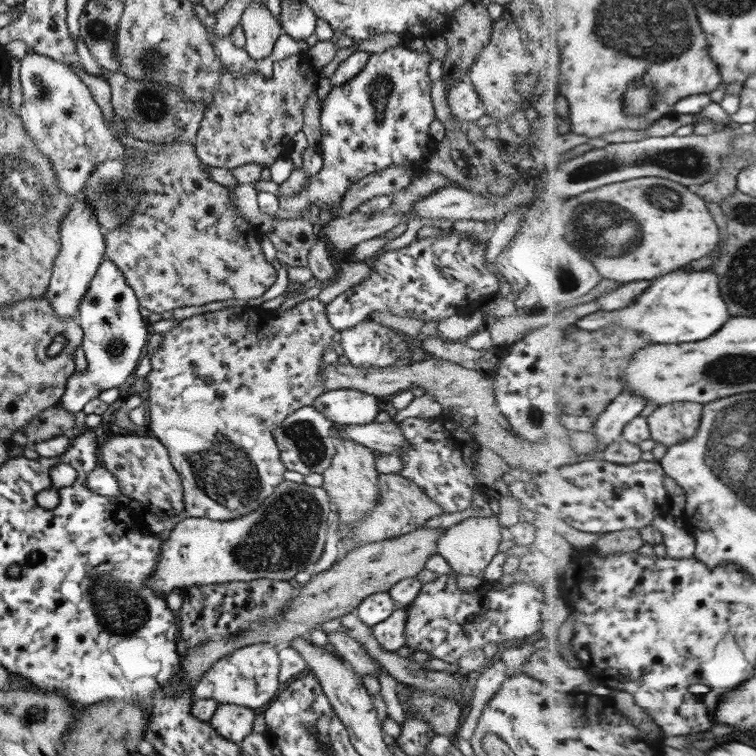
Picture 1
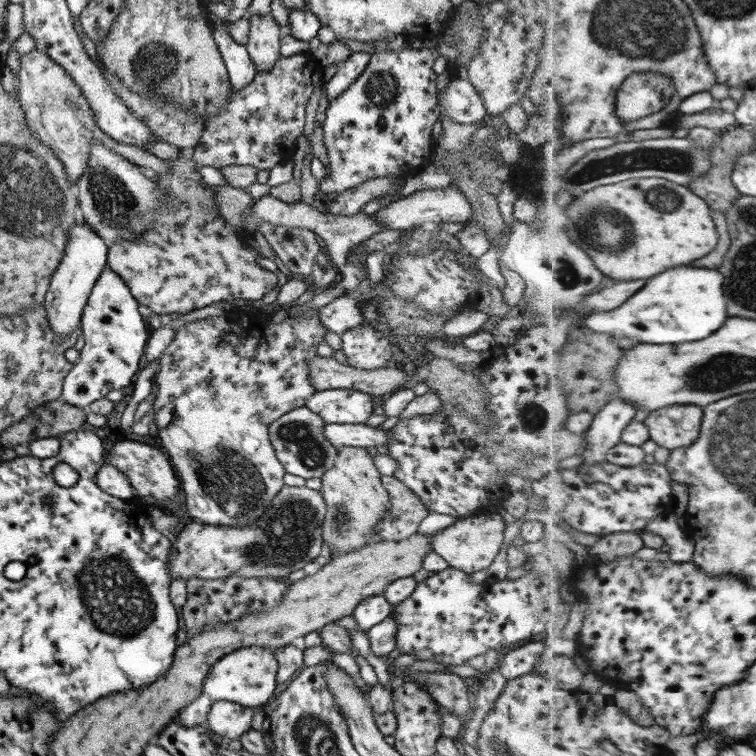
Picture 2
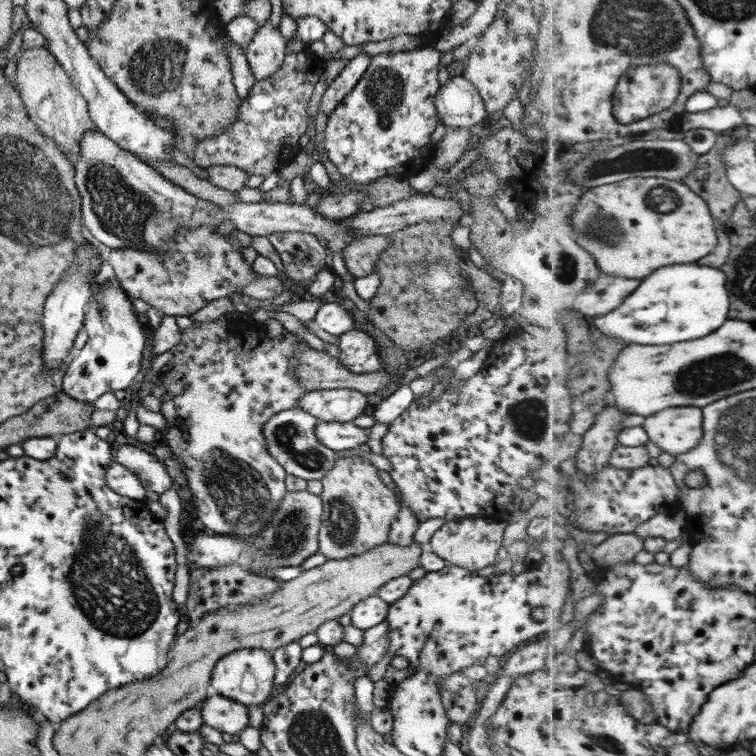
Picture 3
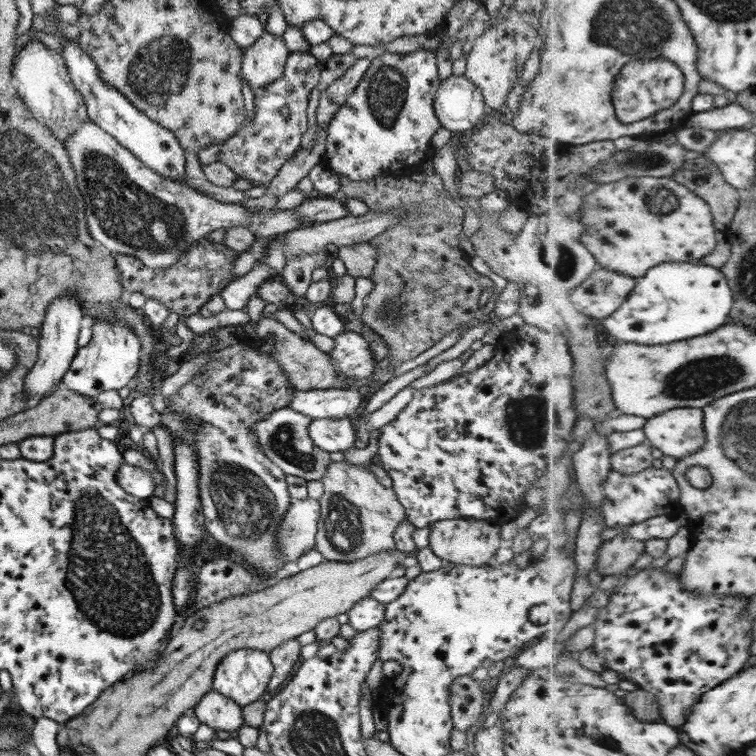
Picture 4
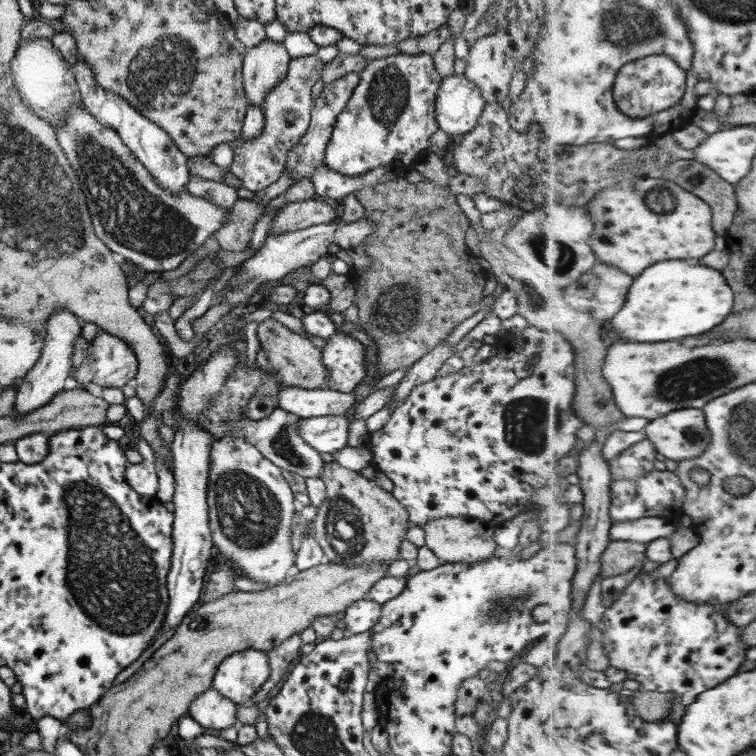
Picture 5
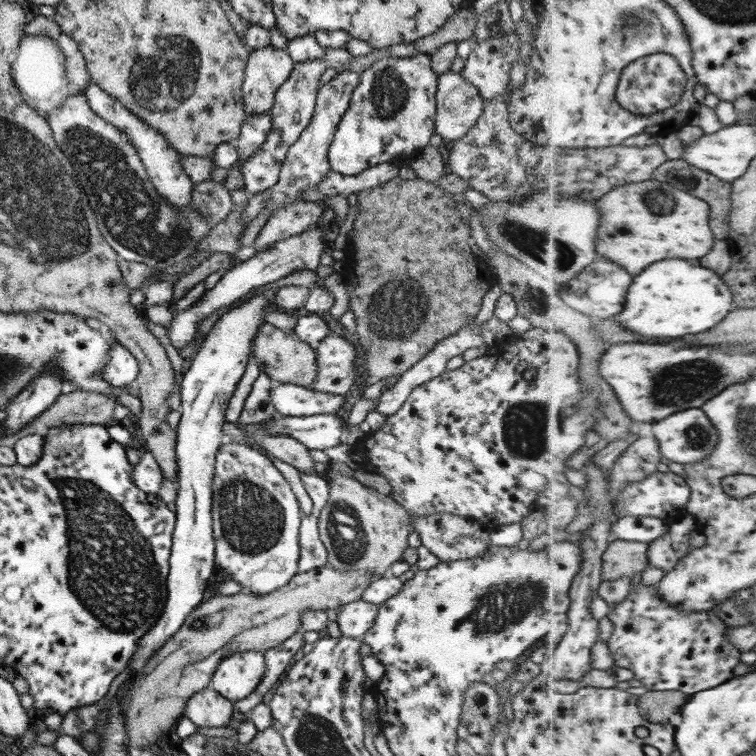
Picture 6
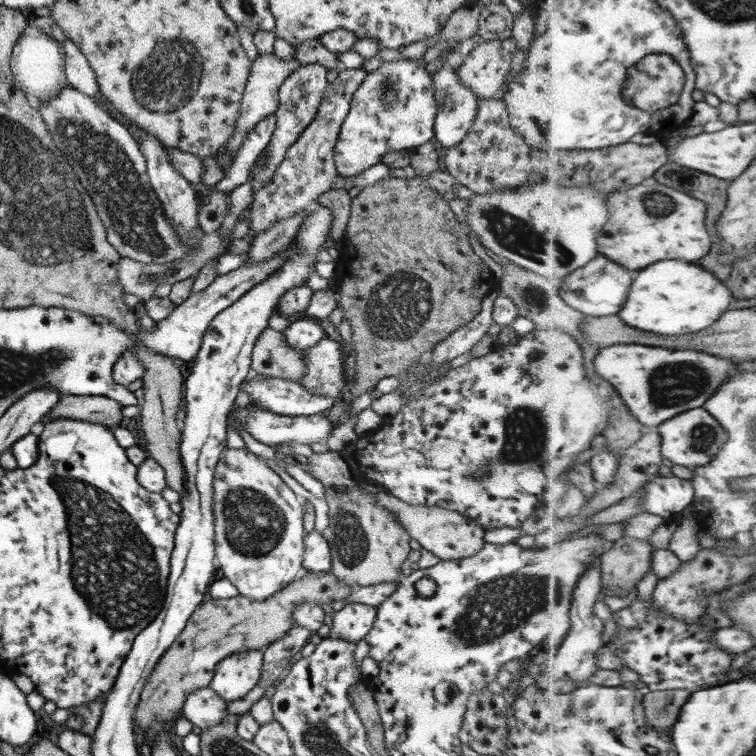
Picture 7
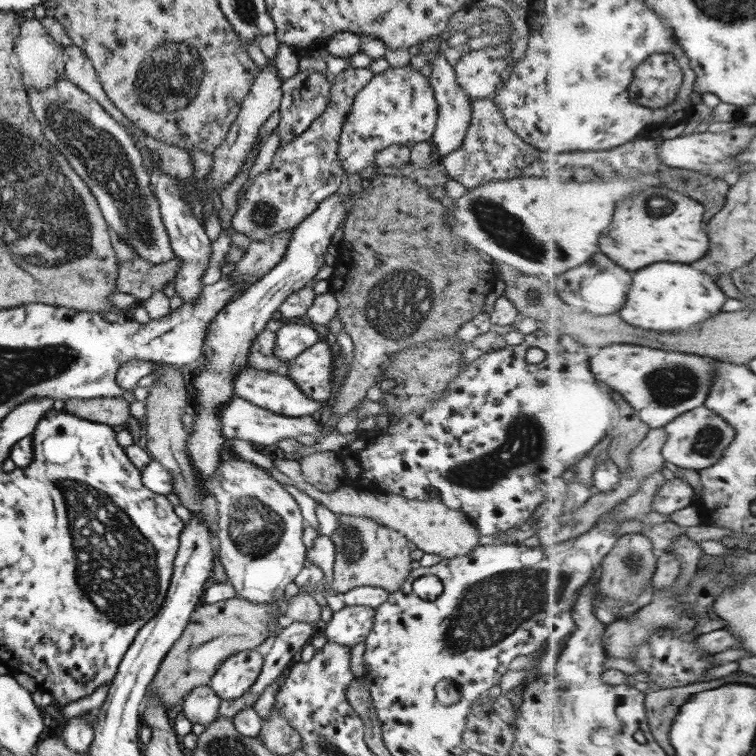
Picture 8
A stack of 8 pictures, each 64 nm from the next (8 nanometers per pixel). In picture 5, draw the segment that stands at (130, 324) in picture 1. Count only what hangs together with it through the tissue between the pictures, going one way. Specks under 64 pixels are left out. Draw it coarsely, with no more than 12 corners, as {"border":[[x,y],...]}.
{"border":[[98,329],[87,362],[81,389],[121,389],[137,374],[131,346]]}

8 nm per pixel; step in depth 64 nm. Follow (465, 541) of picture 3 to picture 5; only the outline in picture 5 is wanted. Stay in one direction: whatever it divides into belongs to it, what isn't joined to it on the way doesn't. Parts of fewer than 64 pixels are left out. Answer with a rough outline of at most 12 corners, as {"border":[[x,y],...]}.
{"border":[[432,518],[424,545],[442,563],[479,562],[498,547],[494,527]]}

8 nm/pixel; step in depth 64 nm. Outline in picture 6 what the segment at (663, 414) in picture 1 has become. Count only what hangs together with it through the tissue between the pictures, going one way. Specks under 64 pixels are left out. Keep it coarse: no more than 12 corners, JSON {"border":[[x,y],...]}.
{"border":[[705,410],[652,424],[662,456],[681,465],[707,460],[719,431]]}

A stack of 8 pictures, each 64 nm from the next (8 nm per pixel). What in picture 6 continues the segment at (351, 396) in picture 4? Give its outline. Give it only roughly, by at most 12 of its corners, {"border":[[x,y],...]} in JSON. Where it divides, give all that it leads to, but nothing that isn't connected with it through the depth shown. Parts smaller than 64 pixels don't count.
{"border":[[273,383],[268,396],[282,416],[334,415],[343,395]]}

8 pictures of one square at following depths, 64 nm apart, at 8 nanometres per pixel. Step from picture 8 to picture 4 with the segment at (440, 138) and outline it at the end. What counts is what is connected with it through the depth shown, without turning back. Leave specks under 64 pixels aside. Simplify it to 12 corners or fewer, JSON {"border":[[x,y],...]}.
{"border":[[463,75],[440,81],[432,106],[451,133],[473,128],[487,111]]}

